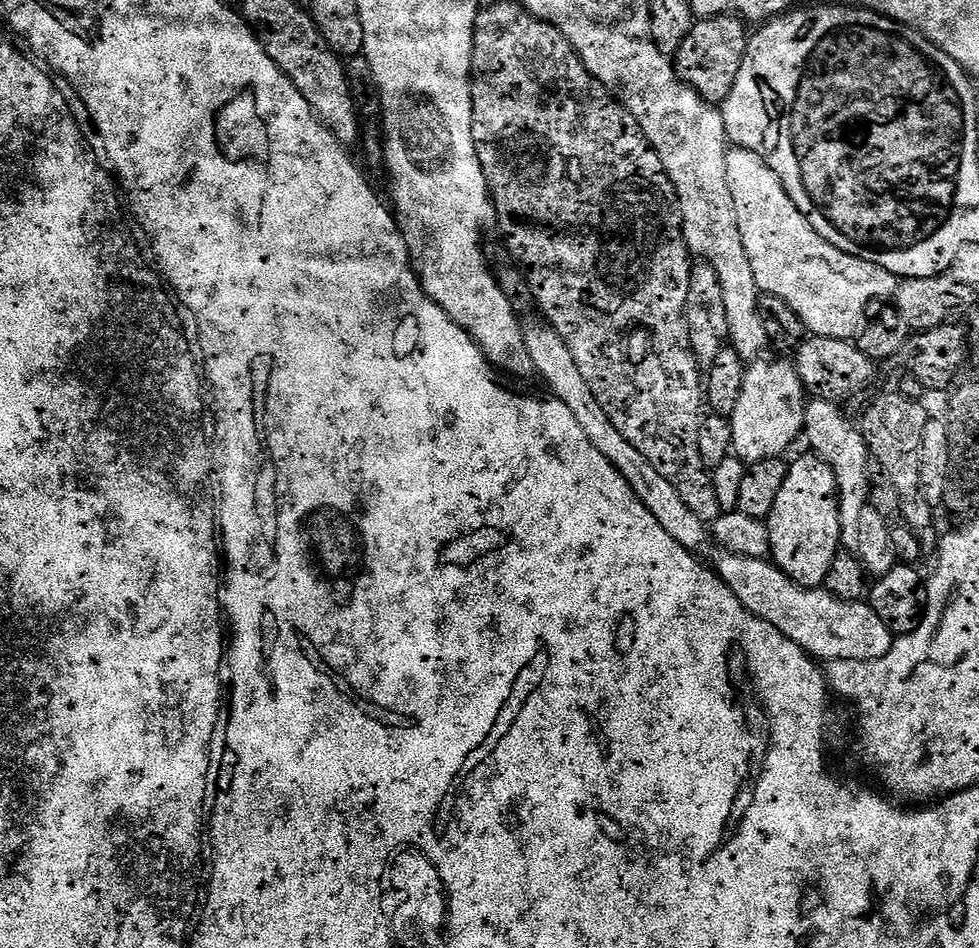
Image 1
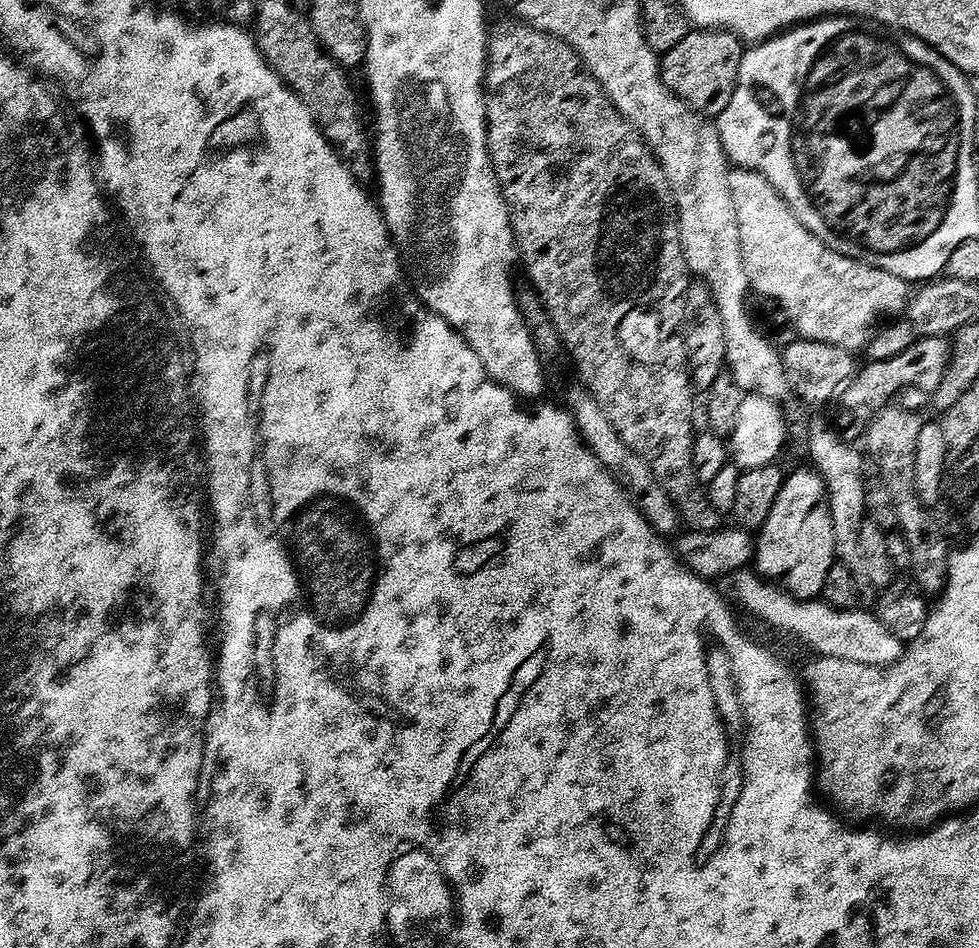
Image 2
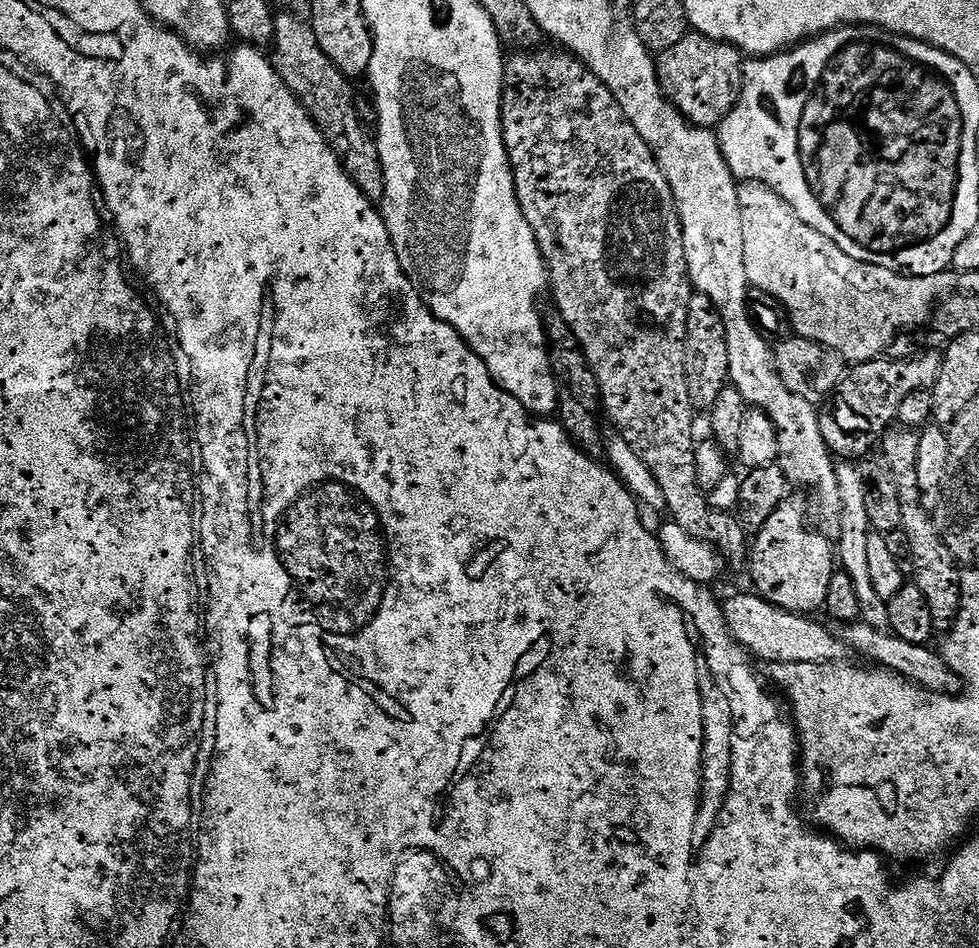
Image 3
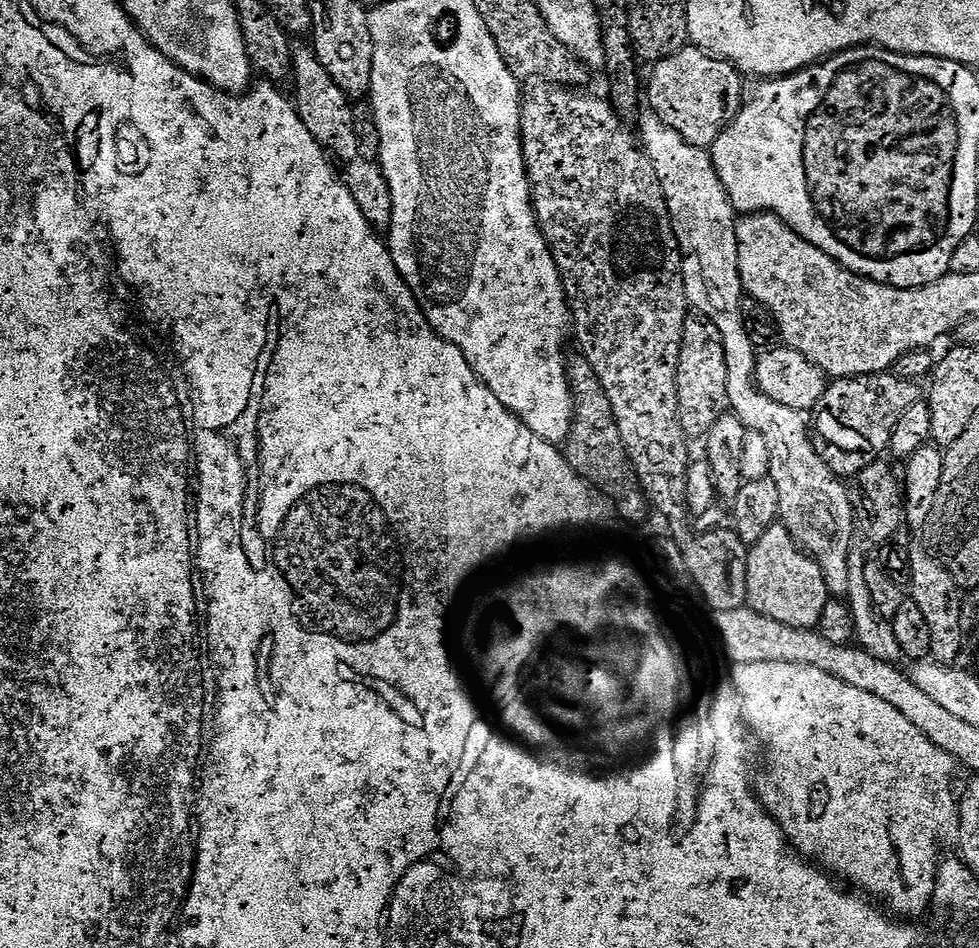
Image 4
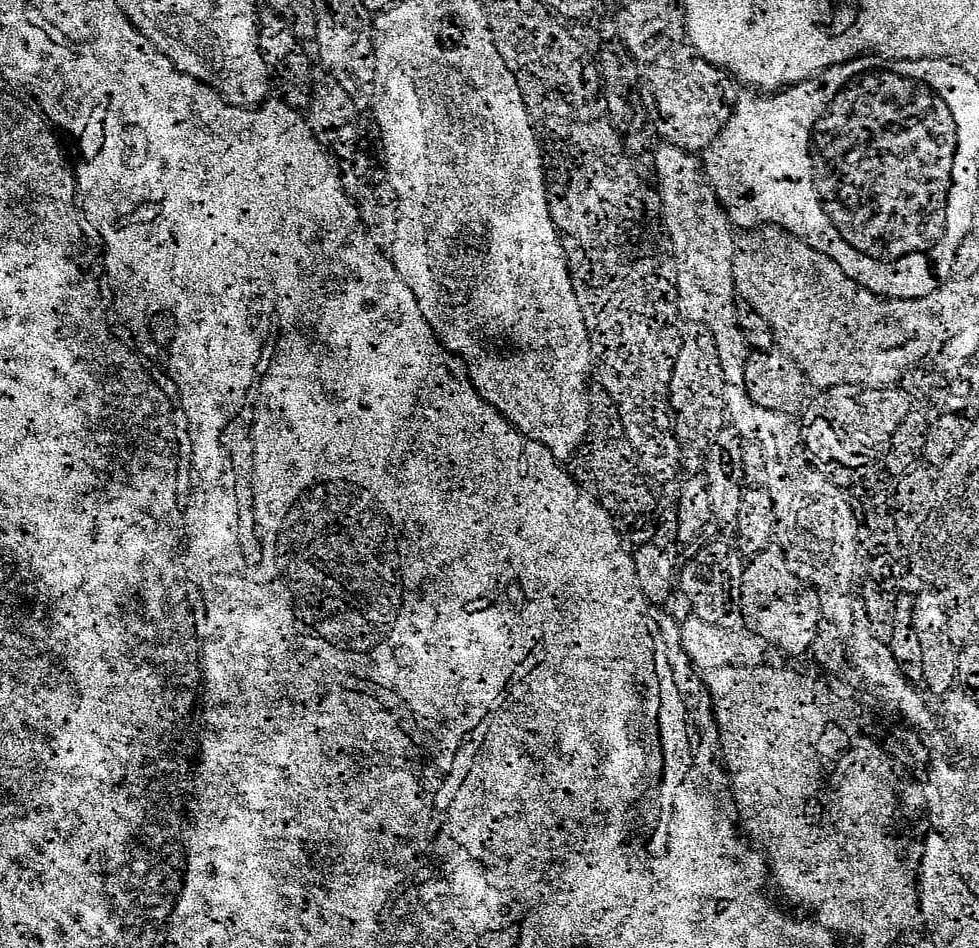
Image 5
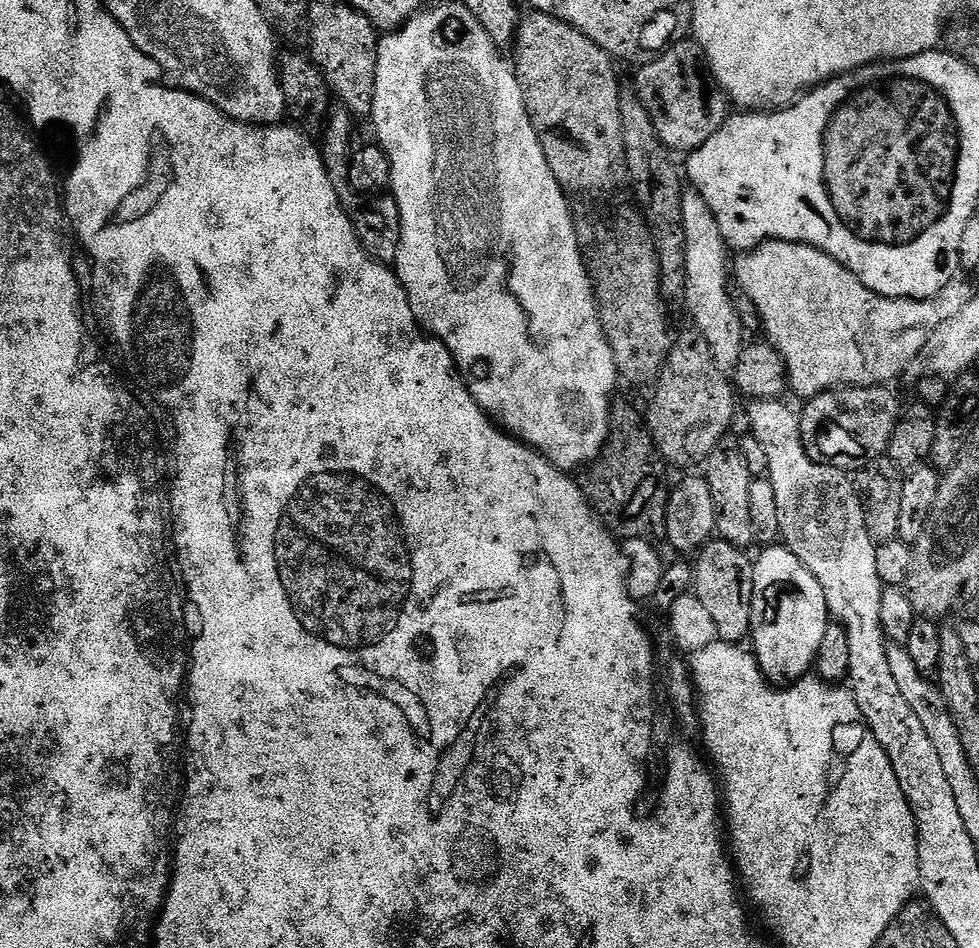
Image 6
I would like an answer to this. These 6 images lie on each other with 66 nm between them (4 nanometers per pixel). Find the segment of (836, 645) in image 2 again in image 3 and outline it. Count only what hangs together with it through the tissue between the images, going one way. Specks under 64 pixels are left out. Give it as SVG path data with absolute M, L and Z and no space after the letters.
M863 622L853 623L842 633L842 639L849 645L853 653L865 656L873 665L881 669L895 672L897 676L903 676L911 680L913 684L937 694L956 694L961 691L962 681L955 672L949 668L943 657L933 649L925 648L922 644L911 644L902 638L887 634L885 631L872 629Z

